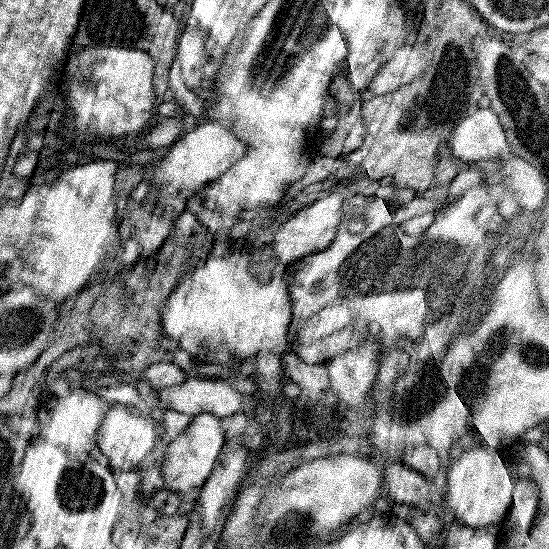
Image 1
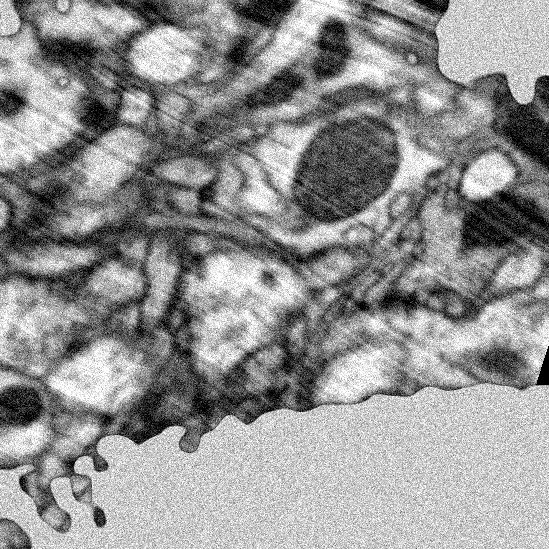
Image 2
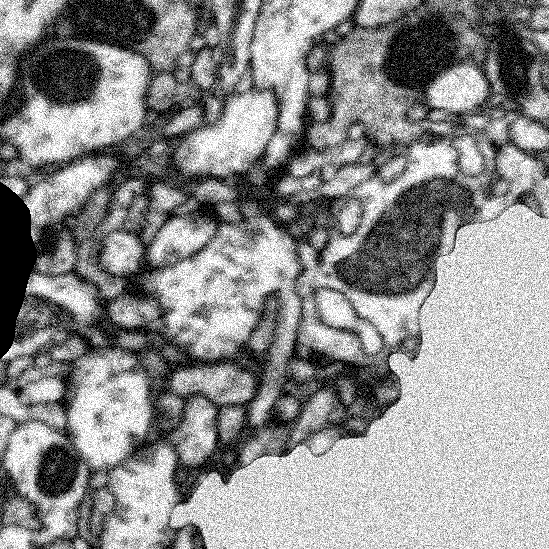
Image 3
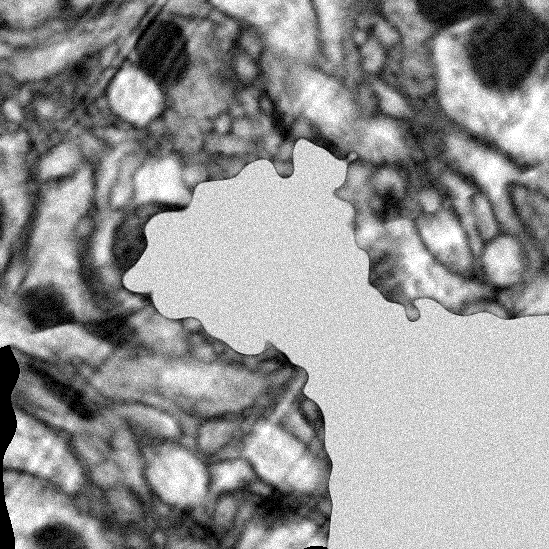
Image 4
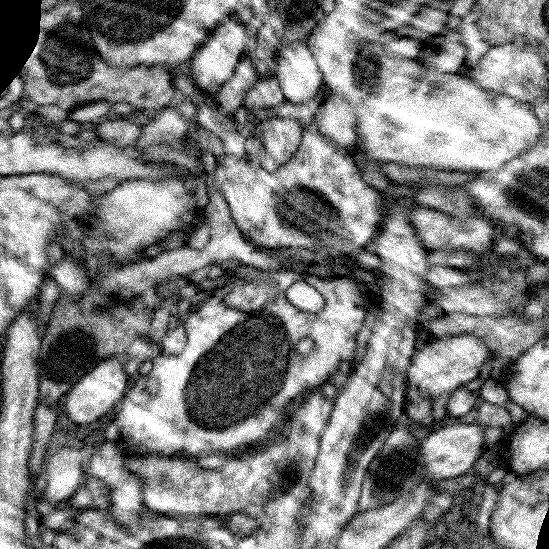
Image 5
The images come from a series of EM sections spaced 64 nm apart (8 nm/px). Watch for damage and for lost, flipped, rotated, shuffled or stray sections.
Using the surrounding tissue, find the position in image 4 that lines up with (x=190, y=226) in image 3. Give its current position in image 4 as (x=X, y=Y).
(x=438, y=226)

